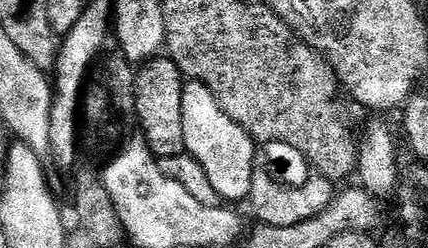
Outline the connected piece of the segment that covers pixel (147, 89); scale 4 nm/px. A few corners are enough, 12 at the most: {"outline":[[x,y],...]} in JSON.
{"outline":[[168,55],[136,70],[135,121],[153,156],[183,155],[186,78]]}

